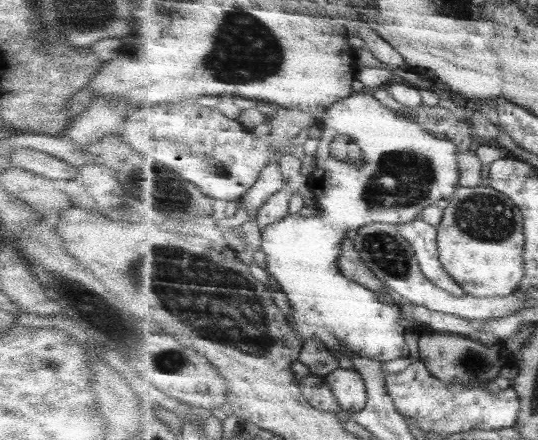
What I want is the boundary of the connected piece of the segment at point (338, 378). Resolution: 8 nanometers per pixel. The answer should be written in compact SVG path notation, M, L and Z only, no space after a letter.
M332 366L324 374L324 378L343 411L362 411L366 407L366 385L362 374L356 369Z

